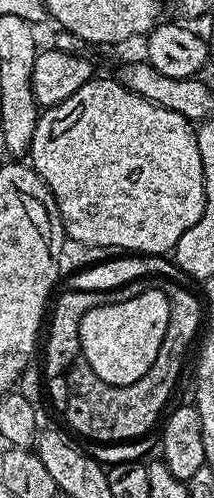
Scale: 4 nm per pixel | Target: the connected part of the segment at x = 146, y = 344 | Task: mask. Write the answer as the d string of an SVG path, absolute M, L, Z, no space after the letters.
M147 289L141 295L132 297L131 300L91 308L79 324L80 357L85 365L91 368L91 372L95 372L95 376L99 376L99 380L103 380L107 384L112 386L135 384L135 380L139 380L139 376L146 374L147 368L151 368L151 364L155 364L159 344L163 344L163 332L167 332L168 319L169 301L162 290Z

